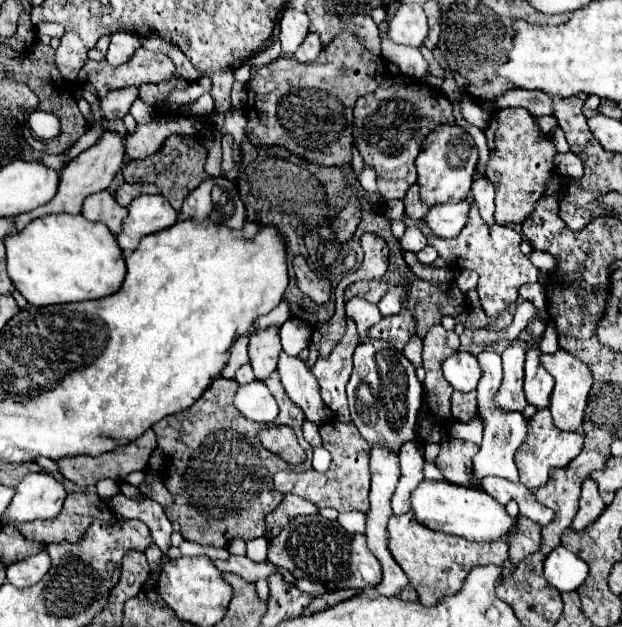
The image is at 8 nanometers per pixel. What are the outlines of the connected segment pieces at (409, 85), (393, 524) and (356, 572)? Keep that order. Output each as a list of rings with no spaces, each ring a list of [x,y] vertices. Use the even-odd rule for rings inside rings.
[[[392,75],[386,77],[380,87],[370,93],[364,95],[356,101],[354,107],[354,145],[358,147],[364,163],[372,165],[378,173],[378,189],[382,193],[384,199],[402,199],[408,191],[410,185],[416,183],[416,167],[414,167],[414,159],[422,149],[422,141],[426,139],[426,135],[436,127],[436,125],[454,125],[454,117],[452,117],[452,105],[446,99],[446,95],[436,89],[426,85],[420,79],[408,77],[408,75]]]
[[[408,511],[404,515],[392,515],[390,523],[388,523],[388,535],[390,535],[388,549],[394,557],[394,561],[408,575],[410,585],[418,591],[418,601],[426,607],[436,605],[438,599],[442,599],[446,595],[458,593],[468,571],[474,565],[486,565],[486,563],[502,565],[508,557],[508,545],[504,541],[474,543],[474,541],[466,541],[456,535],[432,531],[432,529],[420,525],[414,519],[412,511]]]
[[[322,515],[292,519],[268,545],[268,561],[276,567],[288,569],[298,579],[322,583],[332,591],[346,587],[372,589],[382,579],[382,567],[368,551],[366,537],[360,533],[348,533],[338,521],[328,521]]]

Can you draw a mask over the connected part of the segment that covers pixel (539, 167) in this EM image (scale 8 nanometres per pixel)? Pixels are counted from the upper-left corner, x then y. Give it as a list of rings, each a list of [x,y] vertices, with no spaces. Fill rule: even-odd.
[[[508,107],[496,111],[484,133],[490,147],[486,175],[496,189],[495,220],[501,225],[520,224],[532,213],[538,199],[543,195],[546,179],[554,169],[556,147],[550,137],[540,131],[534,115],[530,115],[522,107]]]

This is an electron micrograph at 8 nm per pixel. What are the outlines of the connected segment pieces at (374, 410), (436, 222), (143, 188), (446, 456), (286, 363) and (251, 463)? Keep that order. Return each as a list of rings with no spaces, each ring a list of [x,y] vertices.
[[[378,339],[364,341],[354,351],[354,369],[346,387],[350,417],[370,447],[382,443],[392,451],[414,439],[414,423],[422,407],[422,385],[410,361],[394,345]]]
[[[470,199],[454,203],[454,205],[434,205],[428,209],[424,217],[424,225],[438,237],[452,239],[460,233],[460,229],[468,221]]]
[[[124,183],[118,187],[118,191],[114,193],[116,201],[122,207],[128,207],[132,203],[132,199],[136,199],[138,195],[146,195],[146,193],[158,193],[160,189],[154,185],[132,185],[132,183]]]
[[[442,439],[440,453],[434,459],[436,467],[442,471],[444,479],[454,485],[474,485],[480,487],[480,481],[472,479],[472,457],[478,453],[478,445],[462,439]]]
[[[282,353],[278,359],[278,373],[286,395],[302,409],[306,421],[312,421],[316,425],[330,421],[334,413],[330,407],[326,407],[326,403],[322,403],[318,383],[304,361]]]
[[[218,377],[190,409],[168,415],[152,427],[158,439],[158,449],[162,449],[164,453],[164,487],[174,497],[174,503],[170,507],[164,507],[164,513],[172,523],[180,525],[180,533],[186,541],[194,541],[200,545],[226,547],[236,537],[244,541],[264,537],[264,517],[274,511],[284,497],[280,491],[274,489],[272,477],[282,469],[292,469],[292,465],[288,465],[280,457],[262,453],[262,443],[258,439],[258,431],[262,429],[262,425],[248,421],[232,405],[236,389],[236,381]]]

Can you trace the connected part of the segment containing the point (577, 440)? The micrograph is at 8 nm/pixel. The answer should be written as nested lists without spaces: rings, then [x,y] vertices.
[[[548,409],[536,411],[534,417],[530,417],[530,431],[528,431],[522,447],[518,447],[518,451],[514,455],[514,463],[520,473],[520,483],[526,485],[528,489],[544,487],[550,477],[550,469],[566,467],[582,451],[582,445],[584,445],[582,435],[578,435],[574,431],[558,431],[554,427]]]

